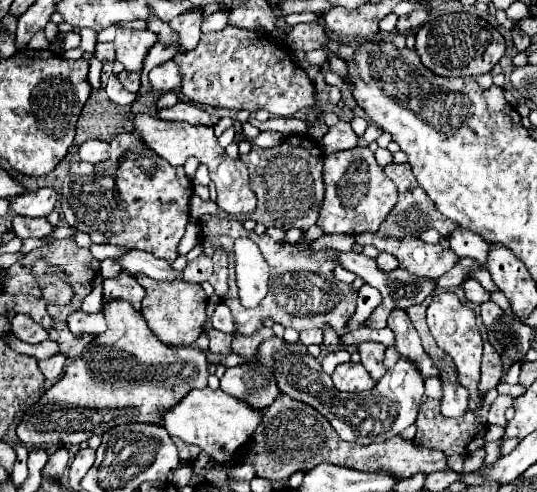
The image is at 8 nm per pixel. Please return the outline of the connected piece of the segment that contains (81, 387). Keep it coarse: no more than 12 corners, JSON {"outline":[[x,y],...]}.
{"outline":[[127,301],[17,427],[25,445],[161,423],[207,387]]}

